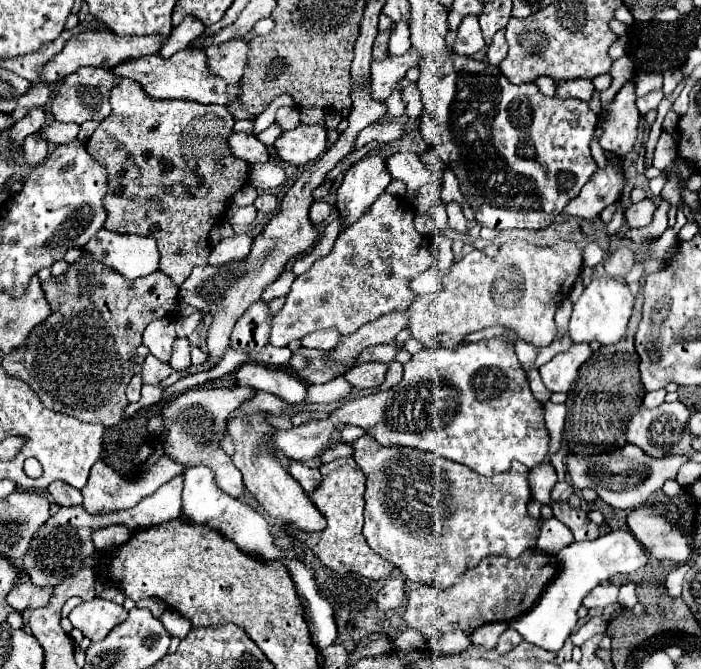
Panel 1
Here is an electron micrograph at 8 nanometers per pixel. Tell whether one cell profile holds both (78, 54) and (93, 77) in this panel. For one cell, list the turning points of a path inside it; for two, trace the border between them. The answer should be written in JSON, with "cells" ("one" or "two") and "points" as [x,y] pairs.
{"cells":"two","points":[[59,84],[67,76],[69,76],[69,74],[74,74],[75,72],[77,72],[77,70],[80,70],[84,67],[111,69]]}

